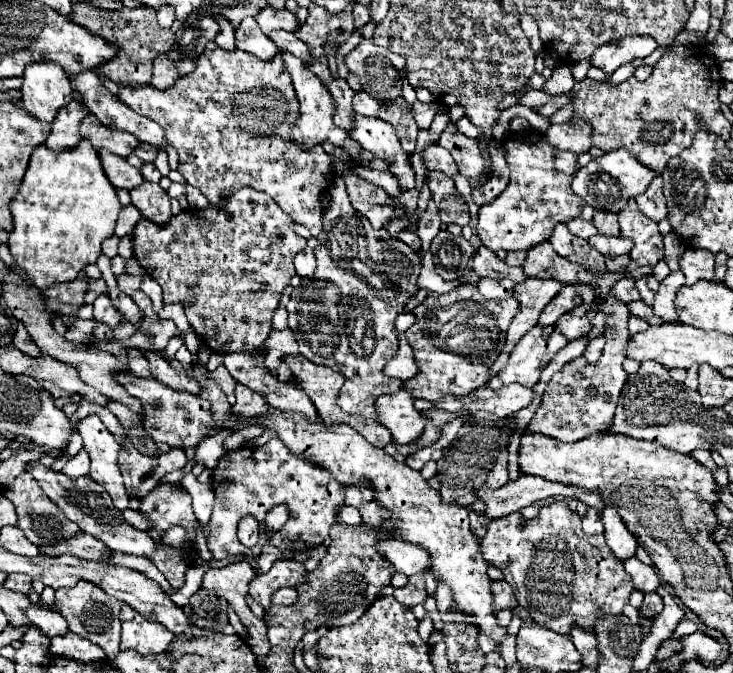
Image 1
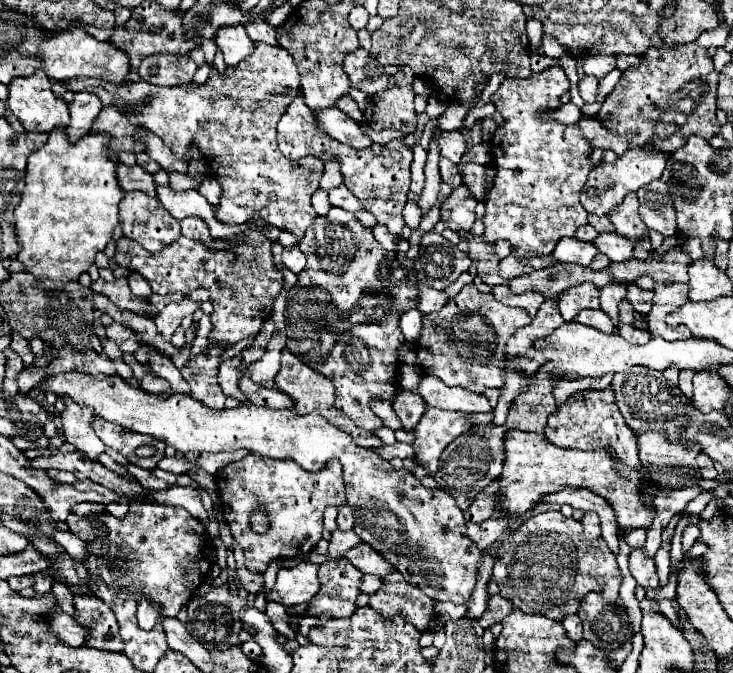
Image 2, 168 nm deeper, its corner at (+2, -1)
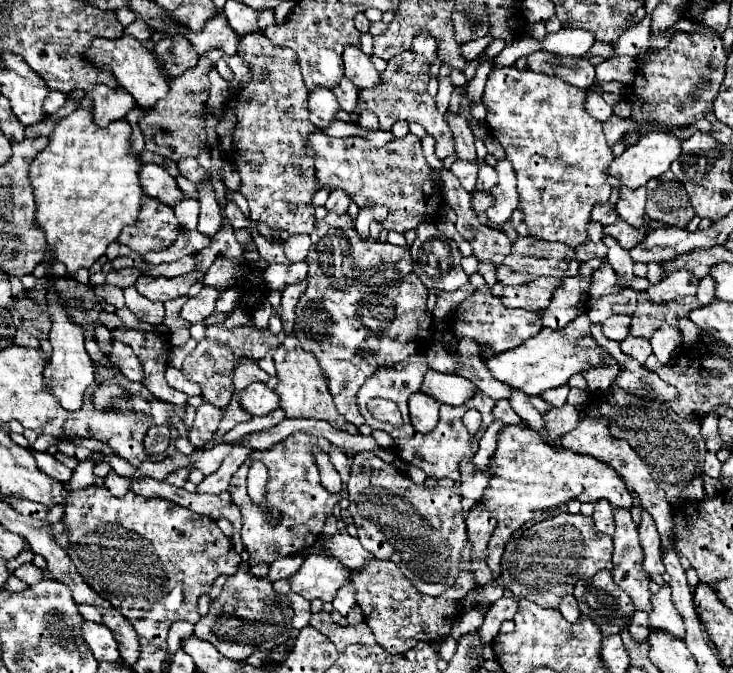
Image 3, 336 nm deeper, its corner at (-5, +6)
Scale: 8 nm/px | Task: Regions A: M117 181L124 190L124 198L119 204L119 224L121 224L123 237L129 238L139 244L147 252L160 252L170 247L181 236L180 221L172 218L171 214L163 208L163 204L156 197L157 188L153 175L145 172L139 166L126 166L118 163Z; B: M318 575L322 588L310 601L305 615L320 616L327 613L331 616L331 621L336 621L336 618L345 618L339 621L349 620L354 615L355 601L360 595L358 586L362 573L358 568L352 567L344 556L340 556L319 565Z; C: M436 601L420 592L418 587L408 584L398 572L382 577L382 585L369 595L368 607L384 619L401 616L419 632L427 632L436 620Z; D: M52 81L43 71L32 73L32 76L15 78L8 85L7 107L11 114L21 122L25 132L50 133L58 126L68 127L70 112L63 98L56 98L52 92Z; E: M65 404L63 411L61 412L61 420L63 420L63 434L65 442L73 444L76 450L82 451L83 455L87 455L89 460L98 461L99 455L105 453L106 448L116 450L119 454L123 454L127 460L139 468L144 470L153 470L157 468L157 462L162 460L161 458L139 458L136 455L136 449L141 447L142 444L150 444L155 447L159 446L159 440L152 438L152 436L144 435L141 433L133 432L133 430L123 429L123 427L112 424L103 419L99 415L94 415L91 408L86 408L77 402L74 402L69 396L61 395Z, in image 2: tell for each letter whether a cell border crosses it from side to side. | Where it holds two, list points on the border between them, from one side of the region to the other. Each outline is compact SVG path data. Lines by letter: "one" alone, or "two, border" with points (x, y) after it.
A: two, border (124, 191), (137, 190), (155, 197)
B: one
C: one
D: one
E: two, border (93, 414), (92, 429), (106, 447)

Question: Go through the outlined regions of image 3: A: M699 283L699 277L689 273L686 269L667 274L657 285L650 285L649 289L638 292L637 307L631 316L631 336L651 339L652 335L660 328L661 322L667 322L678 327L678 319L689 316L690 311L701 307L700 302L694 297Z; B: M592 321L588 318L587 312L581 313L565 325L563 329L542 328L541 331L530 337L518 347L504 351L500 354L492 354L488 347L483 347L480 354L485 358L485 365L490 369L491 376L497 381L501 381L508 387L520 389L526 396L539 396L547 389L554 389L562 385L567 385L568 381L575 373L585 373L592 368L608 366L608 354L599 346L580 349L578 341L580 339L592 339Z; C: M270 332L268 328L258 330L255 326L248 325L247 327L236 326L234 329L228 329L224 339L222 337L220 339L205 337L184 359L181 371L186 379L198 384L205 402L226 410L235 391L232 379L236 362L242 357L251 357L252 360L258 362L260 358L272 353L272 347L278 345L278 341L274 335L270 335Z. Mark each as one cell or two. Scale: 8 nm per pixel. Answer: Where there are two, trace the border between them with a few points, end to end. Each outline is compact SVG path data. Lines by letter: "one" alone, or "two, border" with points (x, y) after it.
A: two, border (642, 292), (652, 302), (656, 303), (668, 302), (685, 295), (693, 296)
B: one
C: one

